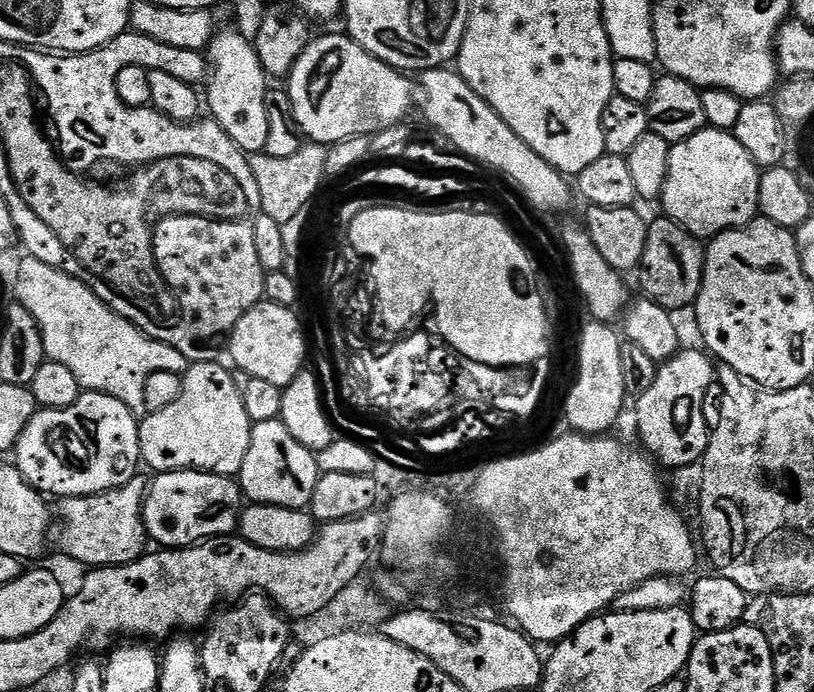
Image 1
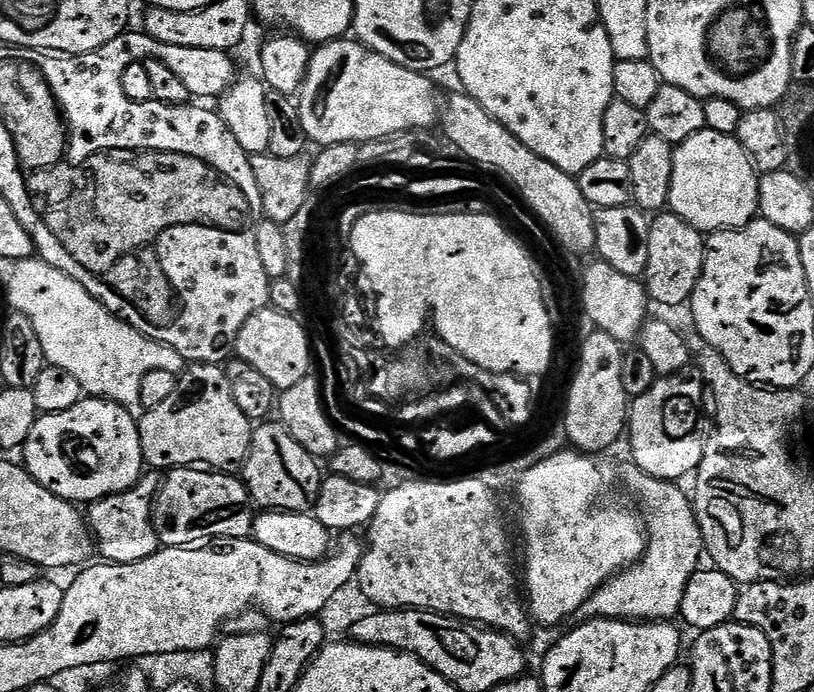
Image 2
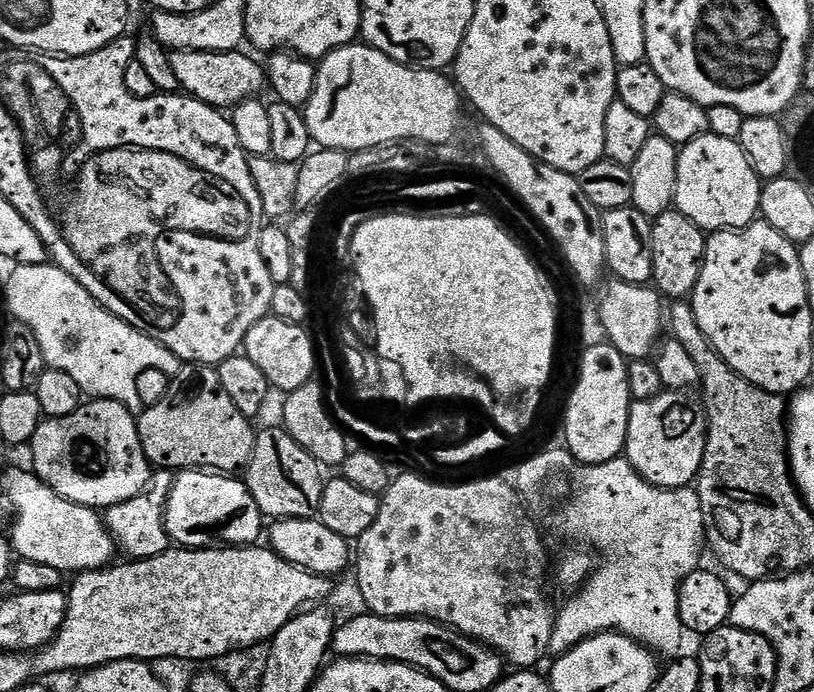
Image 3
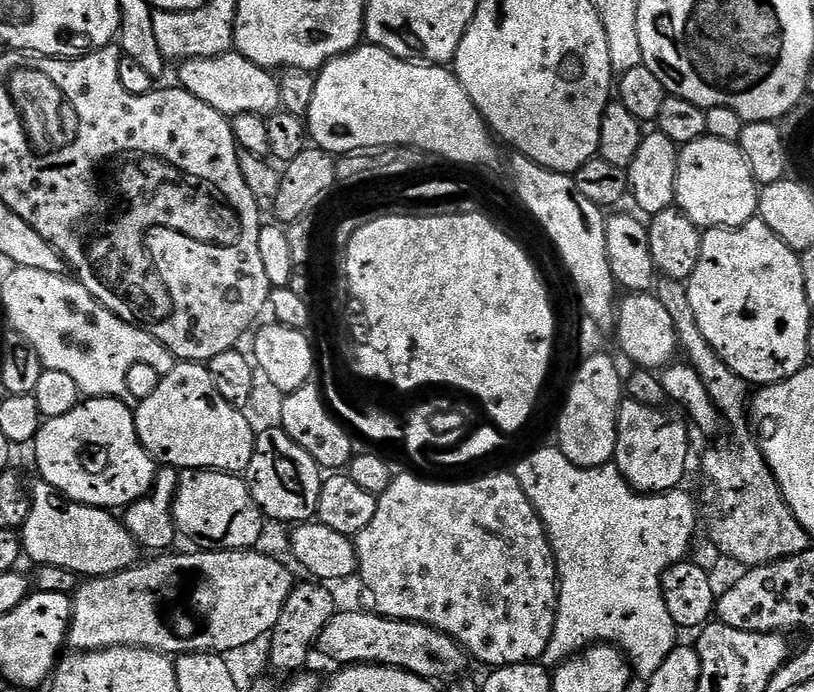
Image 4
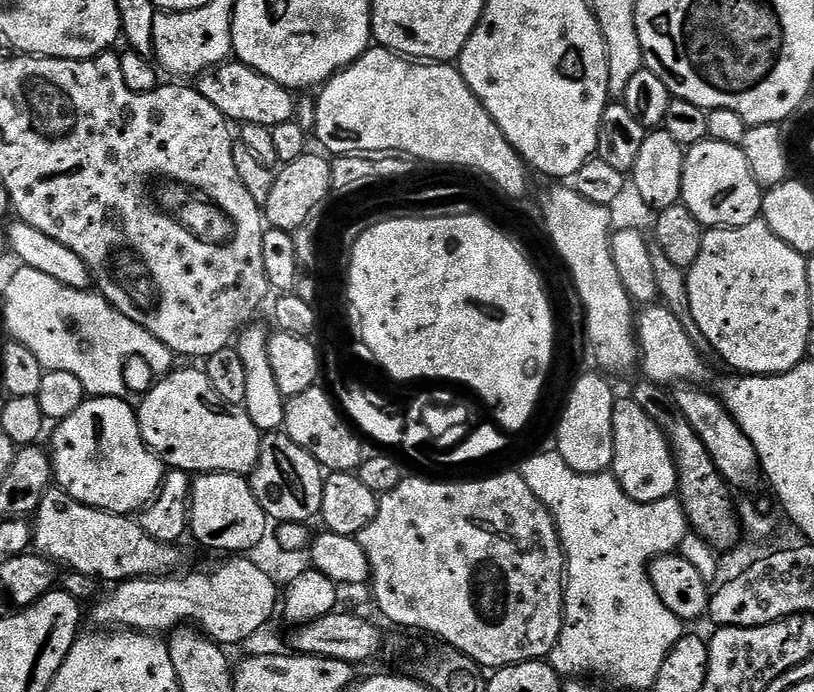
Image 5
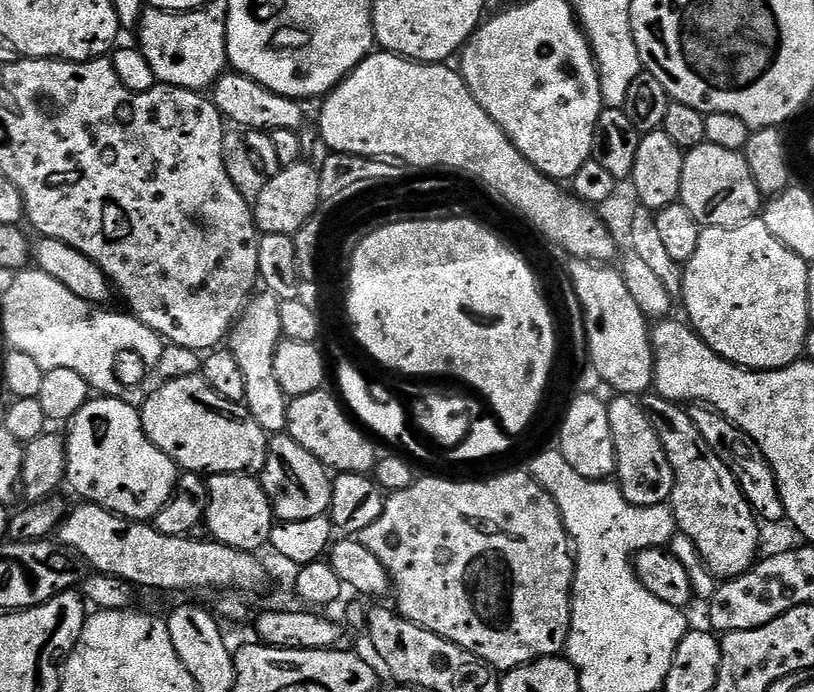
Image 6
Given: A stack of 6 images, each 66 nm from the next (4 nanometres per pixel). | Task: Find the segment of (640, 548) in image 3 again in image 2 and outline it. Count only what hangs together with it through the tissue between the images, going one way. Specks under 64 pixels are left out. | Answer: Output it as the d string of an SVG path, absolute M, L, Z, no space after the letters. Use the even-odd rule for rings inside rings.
M626 460L619 468L618 474L621 482L642 502L644 513L642 516L648 545L645 554L639 563L617 573L599 588L584 603L579 610L581 619L615 619L635 620L637 622L664 622L673 619L681 608L682 595L685 594L686 583L699 569L700 558L704 556L705 546L701 527L698 526L695 507L691 497L680 488L677 481L654 478L647 475L637 464Z

